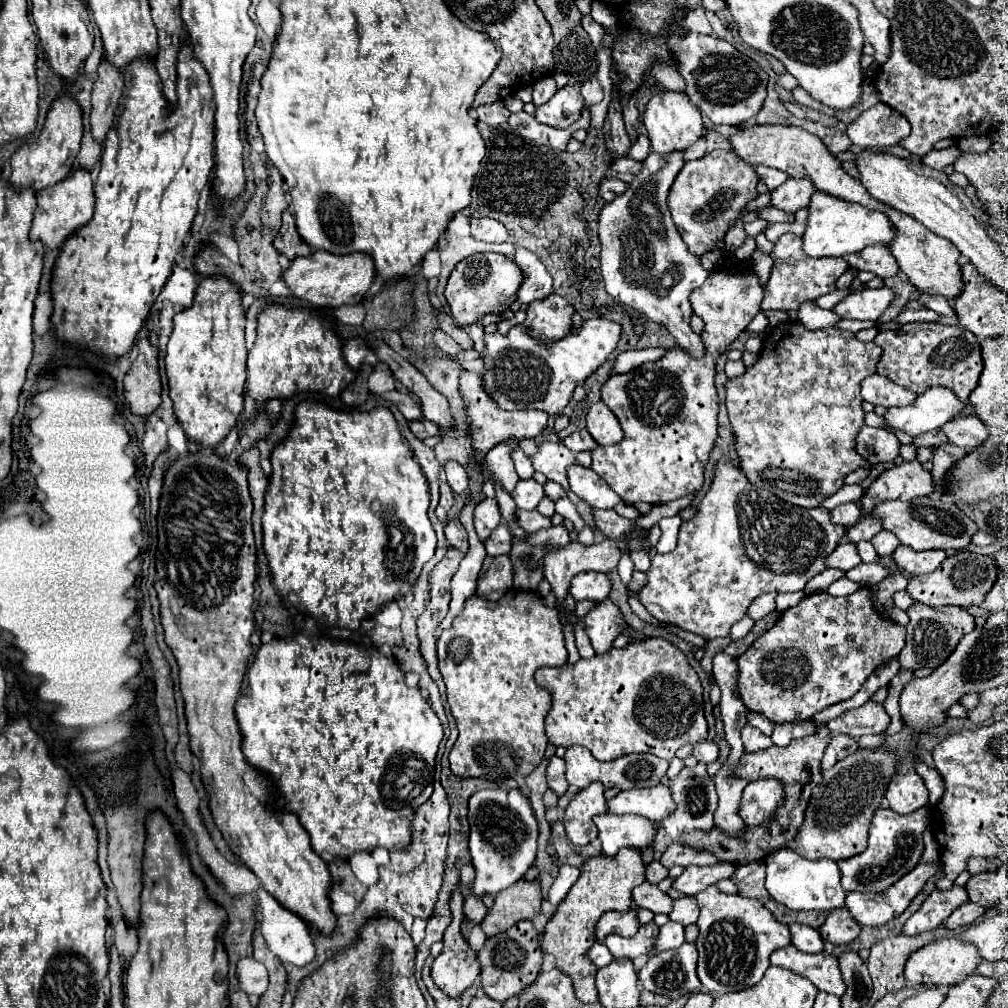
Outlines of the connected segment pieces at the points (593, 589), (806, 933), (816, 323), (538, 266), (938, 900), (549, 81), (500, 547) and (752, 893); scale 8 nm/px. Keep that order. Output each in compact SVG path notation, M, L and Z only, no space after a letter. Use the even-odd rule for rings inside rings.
M580 572L570 584L570 594L578 602L592 600L598 604L610 596L610 590L612 582L604 572Z
M790 924L790 934L792 934L792 944L802 950L802 952L822 952L824 950L824 940L818 930L804 926L804 924Z
M806 300L806 304L800 304L798 320L806 328L830 328L830 326L836 326L840 322L840 318L836 316L834 310L824 310L812 300Z
M516 246L514 262L524 272L524 284L518 290L520 304L532 304L534 300L544 300L544 296L550 296L554 292L552 276L546 272L544 264L538 260L536 254L532 254L522 246Z
M952 886L950 890L934 890L924 904L906 920L902 934L916 936L920 932L928 932L944 924L944 920L958 908L969 901L968 892L962 886Z
M546 76L546 78L540 78L536 84L534 84L534 92L532 92L532 102L534 106L542 106L542 102L550 100L554 94L556 94L556 80L552 76Z
M500 524L494 532L492 532L492 536L486 540L486 552L490 554L490 556L498 556L498 554L508 554L510 550L512 550L512 540L514 540L514 536L510 534L510 530L504 526L504 524Z
M752 862L746 866L738 866L736 876L734 876L738 896L764 902L768 898L768 892L764 888L764 870L766 870L764 862Z

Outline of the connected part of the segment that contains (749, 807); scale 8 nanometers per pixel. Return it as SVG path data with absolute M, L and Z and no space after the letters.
M756 780L744 788L740 802L740 816L746 824L760 824L774 814L774 808L782 804L784 792L778 780Z

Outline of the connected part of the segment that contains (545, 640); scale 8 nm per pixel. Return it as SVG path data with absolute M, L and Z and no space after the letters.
M510 590L498 602L470 596L464 610L454 618L452 628L442 630L436 650L448 704L460 732L448 758L454 776L486 778L494 784L502 784L510 778L526 778L544 758L548 742L544 734L544 718L552 704L550 692L534 682L534 670L540 666L564 666L568 662L558 610L544 606L536 592Z

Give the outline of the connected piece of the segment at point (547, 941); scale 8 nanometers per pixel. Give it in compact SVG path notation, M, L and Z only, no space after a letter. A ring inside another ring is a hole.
M622 848L616 858L596 856L590 858L580 872L578 882L570 888L566 898L558 904L556 914L548 920L542 936L540 948L544 954L552 954L556 958L556 966L572 976L576 998L584 1004L598 1002L598 990L594 984L596 970L592 960L586 960L586 952L592 948L594 940L594 924L598 918L610 910L628 910L632 906L632 890L646 880L644 864L640 852Z

